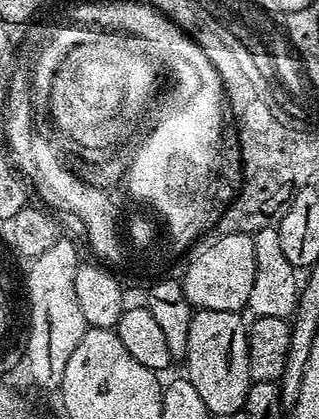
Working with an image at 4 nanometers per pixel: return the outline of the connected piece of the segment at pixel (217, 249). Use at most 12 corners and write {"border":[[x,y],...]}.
{"border":[[249,234],[217,235],[180,274],[194,310],[252,296]]}

